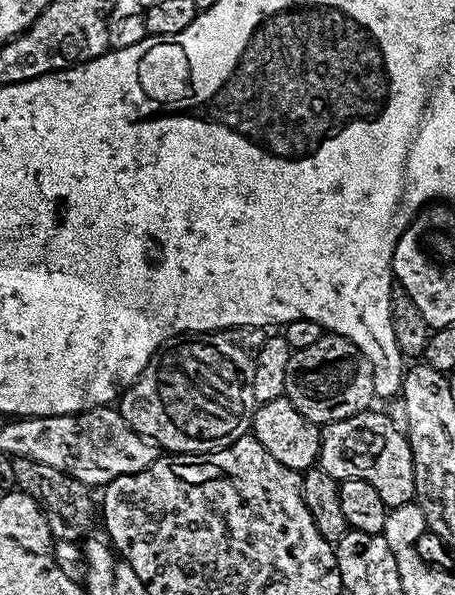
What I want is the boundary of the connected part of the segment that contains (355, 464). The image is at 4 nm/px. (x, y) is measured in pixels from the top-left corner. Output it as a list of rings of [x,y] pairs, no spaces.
[[[384,411],[373,412],[356,413],[322,428],[321,450],[317,456],[319,467],[339,483],[352,477],[371,483],[385,505],[398,509],[410,504],[417,491],[409,439],[394,430]]]

